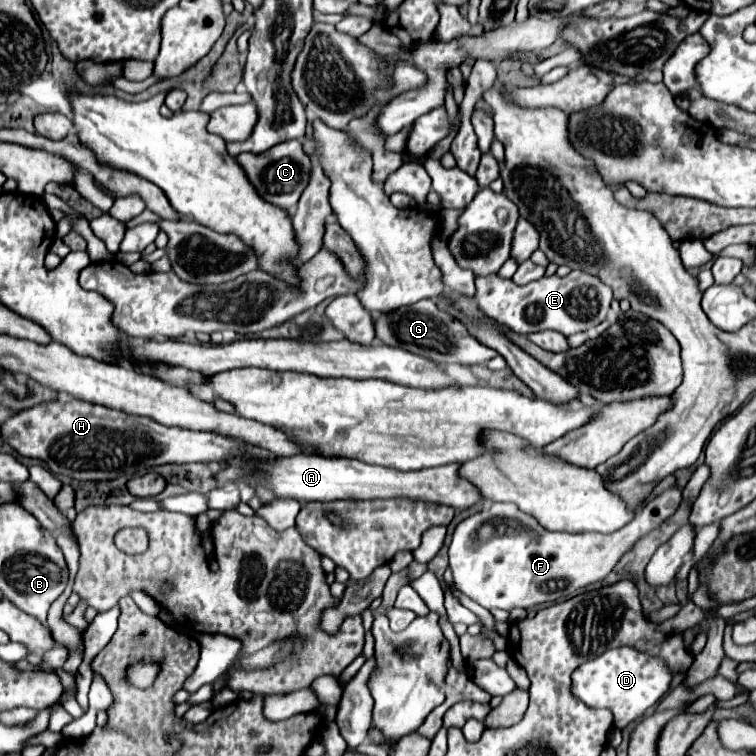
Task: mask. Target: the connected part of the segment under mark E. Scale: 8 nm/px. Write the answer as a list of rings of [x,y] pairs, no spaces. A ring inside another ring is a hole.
[[[570,271],[566,277],[542,277],[522,287],[514,285],[512,279],[500,279],[494,275],[476,279],[474,299],[488,317],[494,317],[494,321],[518,335],[552,329],[568,337],[580,331],[588,331],[606,319],[612,303],[612,289],[598,281],[598,277],[590,277],[588,273],[578,271]]]

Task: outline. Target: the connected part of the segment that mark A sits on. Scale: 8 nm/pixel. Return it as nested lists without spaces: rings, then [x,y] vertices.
[[[298,453],[292,457],[282,457],[274,465],[256,465],[256,469],[266,469],[274,473],[274,489],[280,497],[298,497],[302,501],[376,501],[376,499],[410,499],[428,501],[438,505],[448,505],[454,509],[470,509],[482,501],[480,489],[460,475],[460,463],[450,463],[420,471],[398,471],[376,465],[366,465],[354,459],[340,457],[318,457]]]

